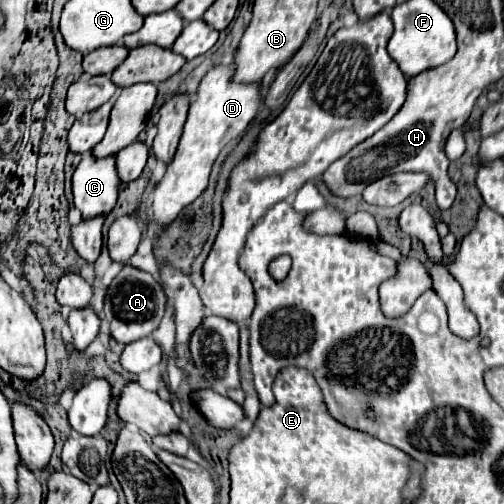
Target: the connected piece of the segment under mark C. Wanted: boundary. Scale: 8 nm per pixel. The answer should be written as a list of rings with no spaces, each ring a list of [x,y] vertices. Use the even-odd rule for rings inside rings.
[[[92,153],[82,155],[72,177],[72,191],[74,205],[80,209],[84,221],[108,215],[116,205],[118,187],[120,177],[116,175],[114,157],[96,159]]]

